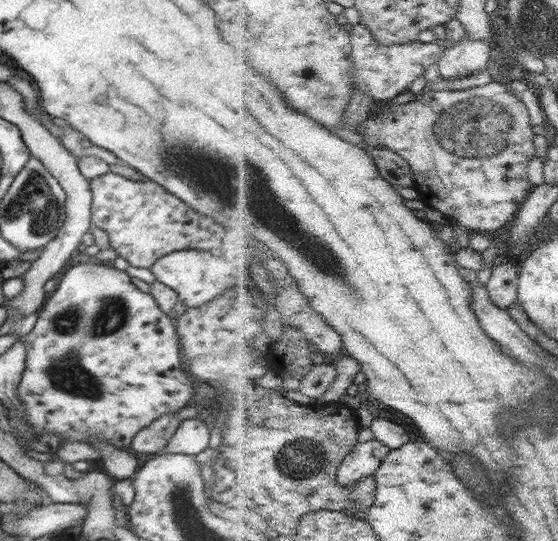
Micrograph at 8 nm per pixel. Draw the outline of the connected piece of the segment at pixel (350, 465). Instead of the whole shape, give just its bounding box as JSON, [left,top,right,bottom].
[339,438,393,487]

